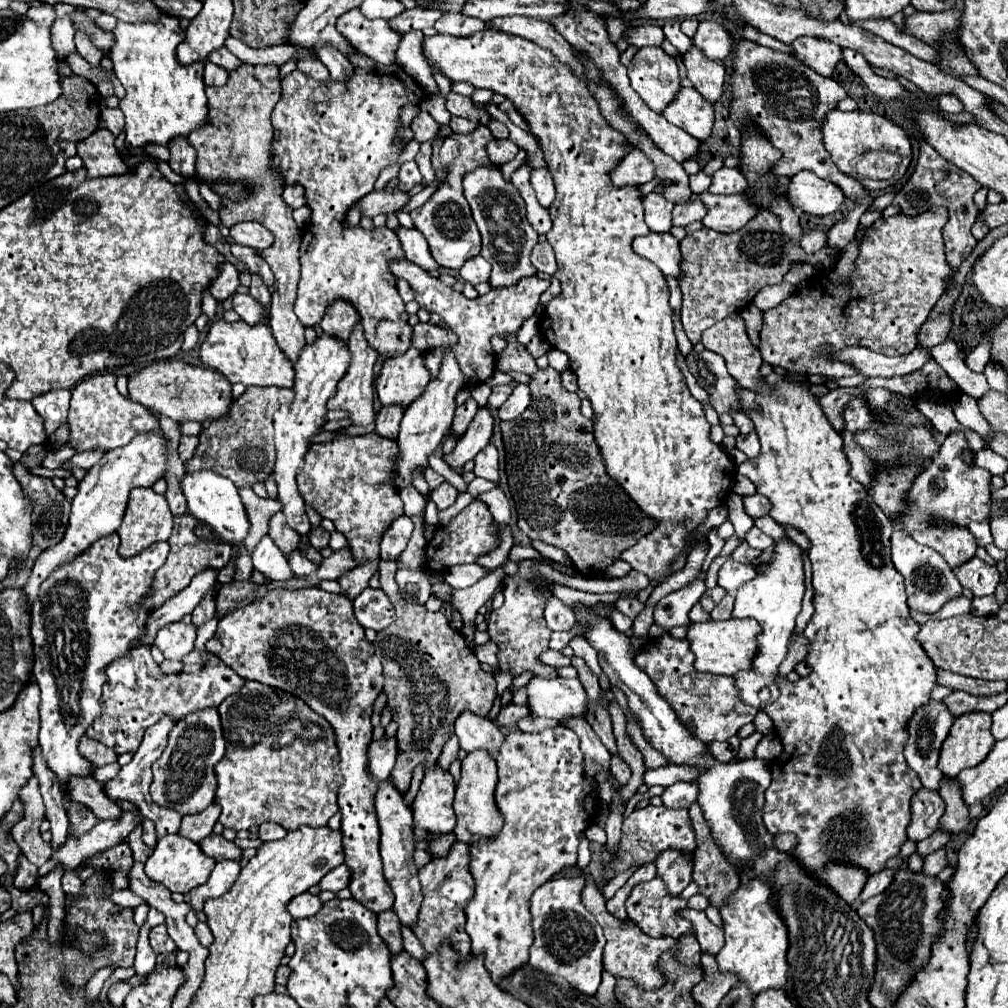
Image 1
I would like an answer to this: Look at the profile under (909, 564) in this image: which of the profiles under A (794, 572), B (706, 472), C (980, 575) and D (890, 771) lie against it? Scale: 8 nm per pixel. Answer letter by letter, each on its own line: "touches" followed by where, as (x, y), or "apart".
A: apart
B: apart
C: touches (957, 579)
D: touches (898, 571)

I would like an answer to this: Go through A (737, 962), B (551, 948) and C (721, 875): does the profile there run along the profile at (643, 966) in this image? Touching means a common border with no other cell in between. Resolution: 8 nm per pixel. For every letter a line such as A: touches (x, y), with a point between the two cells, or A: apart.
A: apart
B: touches (595, 919)
C: apart

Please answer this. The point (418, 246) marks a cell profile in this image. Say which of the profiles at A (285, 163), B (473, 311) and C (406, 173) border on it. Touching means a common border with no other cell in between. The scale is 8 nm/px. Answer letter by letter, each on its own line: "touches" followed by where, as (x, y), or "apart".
A: touches (401, 244)
B: touches (417, 265)
C: apart

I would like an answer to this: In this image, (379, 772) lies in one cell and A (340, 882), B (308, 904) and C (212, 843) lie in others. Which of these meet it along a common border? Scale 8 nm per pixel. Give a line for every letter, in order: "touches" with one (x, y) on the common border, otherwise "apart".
A: apart
B: apart
C: apart

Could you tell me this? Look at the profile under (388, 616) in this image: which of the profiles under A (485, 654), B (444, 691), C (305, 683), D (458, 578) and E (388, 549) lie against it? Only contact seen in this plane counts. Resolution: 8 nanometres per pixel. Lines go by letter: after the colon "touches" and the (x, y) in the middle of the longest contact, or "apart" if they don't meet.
A: apart
B: touches (393, 606)
C: touches (355, 615)
D: apart
E: apart

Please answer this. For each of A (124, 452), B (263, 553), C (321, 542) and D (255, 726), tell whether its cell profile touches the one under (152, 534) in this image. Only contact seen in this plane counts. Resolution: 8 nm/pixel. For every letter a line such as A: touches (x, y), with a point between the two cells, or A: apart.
A: touches (128, 500)
B: apart
C: apart
D: apart

